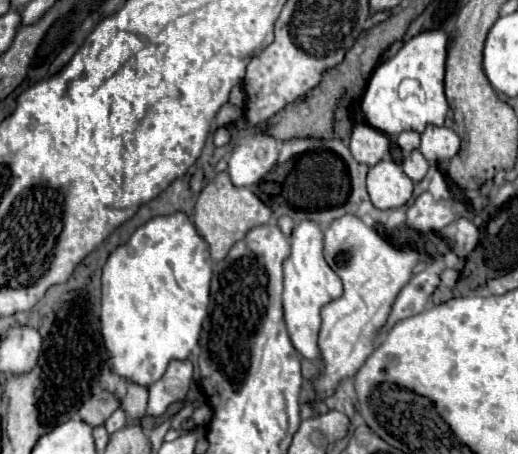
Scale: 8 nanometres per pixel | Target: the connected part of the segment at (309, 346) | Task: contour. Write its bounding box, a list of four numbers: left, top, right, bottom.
[284,220,342,360]

